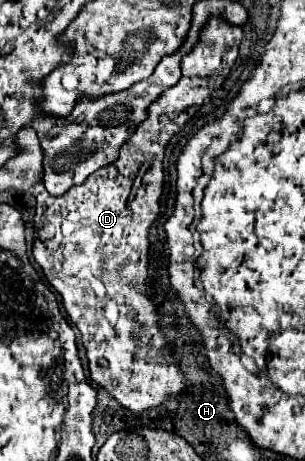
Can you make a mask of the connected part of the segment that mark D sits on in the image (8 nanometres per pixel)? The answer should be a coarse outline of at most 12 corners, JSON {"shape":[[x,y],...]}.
{"shape":[[209,23],[117,163],[53,197],[33,257],[89,377],[133,413],[189,389],[145,289],[165,147],[245,33]]}

